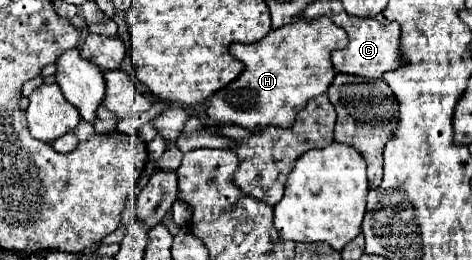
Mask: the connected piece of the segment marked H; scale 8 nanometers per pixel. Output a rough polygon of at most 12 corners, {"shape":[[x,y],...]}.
{"shape":[[298,19],[230,53],[238,79],[206,117],[290,127],[336,75],[346,31]]}

